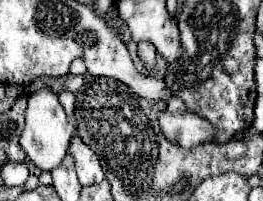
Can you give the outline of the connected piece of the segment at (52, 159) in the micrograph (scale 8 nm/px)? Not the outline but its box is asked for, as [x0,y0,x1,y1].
[20,86,74,170]

